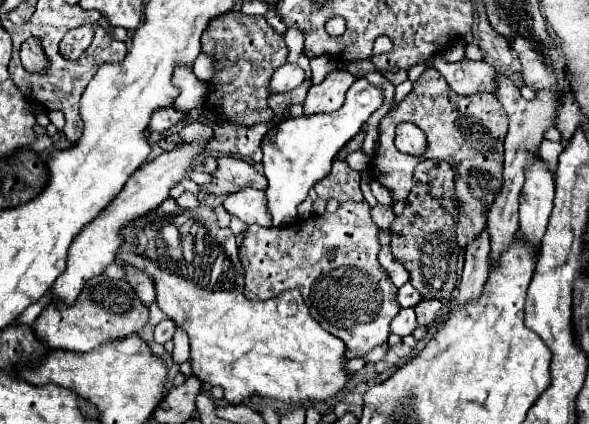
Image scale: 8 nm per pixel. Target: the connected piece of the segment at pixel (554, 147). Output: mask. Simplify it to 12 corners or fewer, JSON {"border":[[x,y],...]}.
{"border":[[543,139],[539,157],[549,165],[551,173],[557,169],[557,157],[563,143]]}

